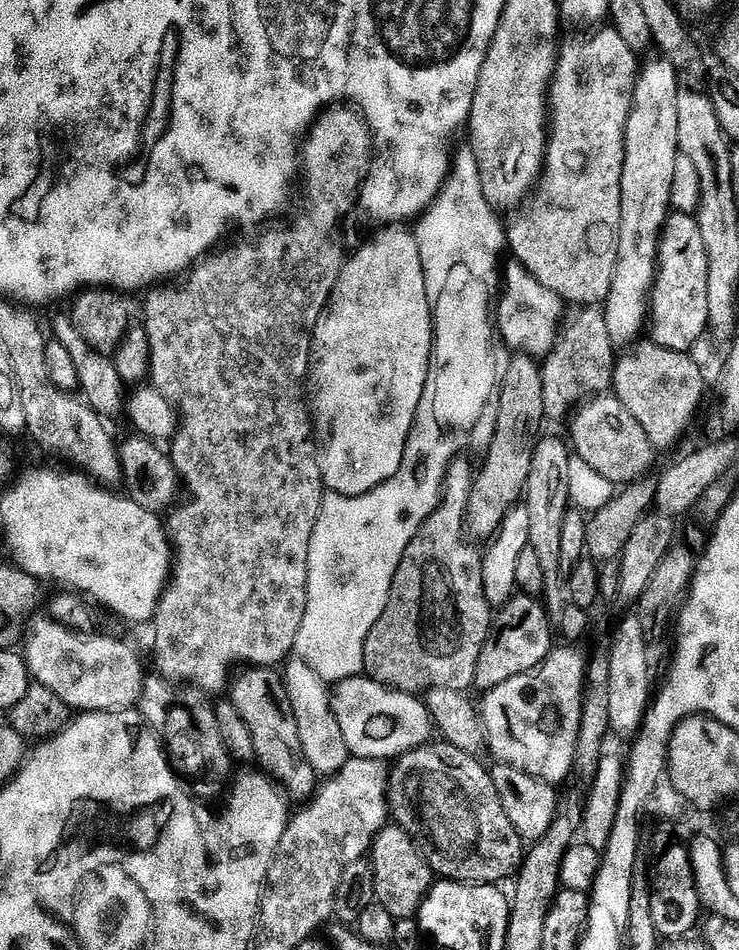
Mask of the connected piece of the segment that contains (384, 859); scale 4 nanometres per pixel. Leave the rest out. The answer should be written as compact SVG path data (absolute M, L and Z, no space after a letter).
M397 826L385 827L372 841L370 863L375 884L375 899L389 911L396 922L408 920L417 915L428 891L432 889L434 877L432 868L421 849L410 846L408 833Z

